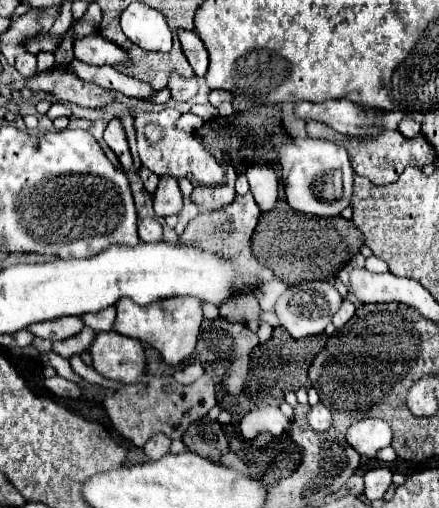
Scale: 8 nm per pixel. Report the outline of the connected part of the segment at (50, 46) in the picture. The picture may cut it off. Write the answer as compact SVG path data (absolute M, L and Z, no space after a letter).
M35 35L35 37L31 37L29 41L27 41L27 45L25 45L25 49L29 51L29 53L33 53L33 55L37 55L37 53L41 53L41 51L55 51L55 47L61 43L61 39L59 37L51 37L51 35Z

